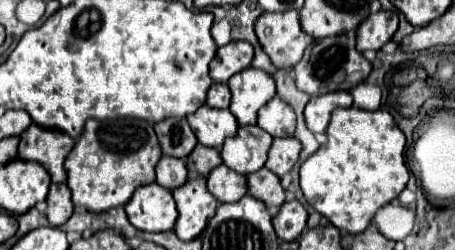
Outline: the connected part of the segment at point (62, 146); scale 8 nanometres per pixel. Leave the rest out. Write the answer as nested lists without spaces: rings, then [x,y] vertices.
[[[33,123],[21,135],[19,157],[41,163],[49,171],[53,183],[63,183],[67,179],[63,161],[67,159],[67,153],[71,153],[73,145],[75,145],[75,139],[69,137],[67,133],[43,129]]]

